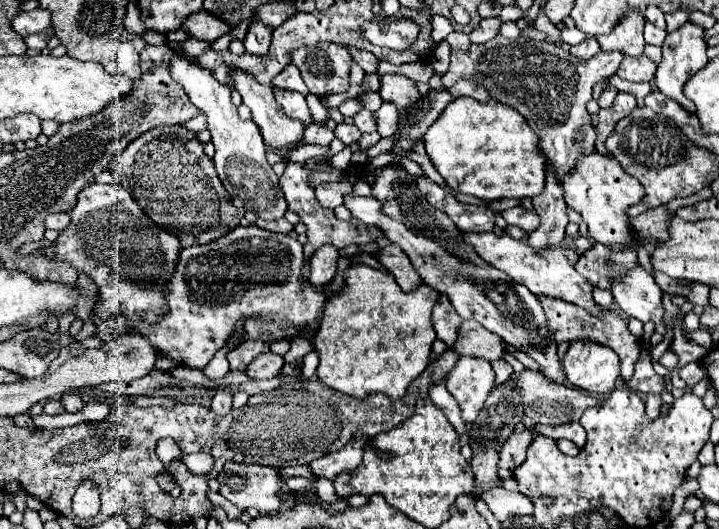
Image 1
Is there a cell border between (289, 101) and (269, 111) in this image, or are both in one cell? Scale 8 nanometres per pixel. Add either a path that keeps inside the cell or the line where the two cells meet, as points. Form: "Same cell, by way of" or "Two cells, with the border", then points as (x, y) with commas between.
Two cells, with the border (273, 87), (275, 100), (285, 111), (285, 114), (289, 118), (304, 122), (306, 127)

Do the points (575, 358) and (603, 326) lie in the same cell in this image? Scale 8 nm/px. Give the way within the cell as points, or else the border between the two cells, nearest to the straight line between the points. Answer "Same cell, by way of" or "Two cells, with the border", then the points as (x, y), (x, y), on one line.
Two cells, with the border (570, 343), (573, 343), (575, 340), (594, 340), (614, 350), (620, 360), (620, 380)

